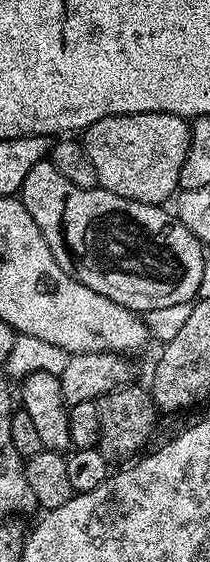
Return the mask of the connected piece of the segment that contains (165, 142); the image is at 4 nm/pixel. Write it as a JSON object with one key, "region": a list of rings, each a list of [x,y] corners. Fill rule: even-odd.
{"region":[[[136,113],[125,117],[104,117],[92,123],[81,134],[80,144],[86,151],[86,158],[92,163],[92,167],[98,176],[98,184],[101,188],[112,191],[124,199],[132,199],[136,203],[148,203],[149,205],[162,205],[166,200],[173,198],[179,192],[178,180],[180,179],[180,167],[184,167],[184,155],[188,155],[190,146],[190,121],[185,117],[177,117],[171,113]]]}

